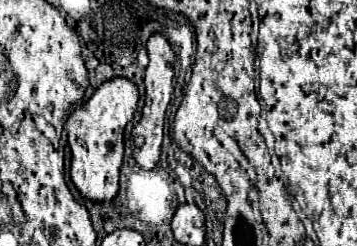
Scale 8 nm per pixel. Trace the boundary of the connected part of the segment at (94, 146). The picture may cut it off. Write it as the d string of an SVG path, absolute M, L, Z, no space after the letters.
M113 78L101 84L95 94L67 120L71 148L71 182L93 202L109 202L119 192L119 168L123 162L123 132L137 110L139 92L127 78Z

